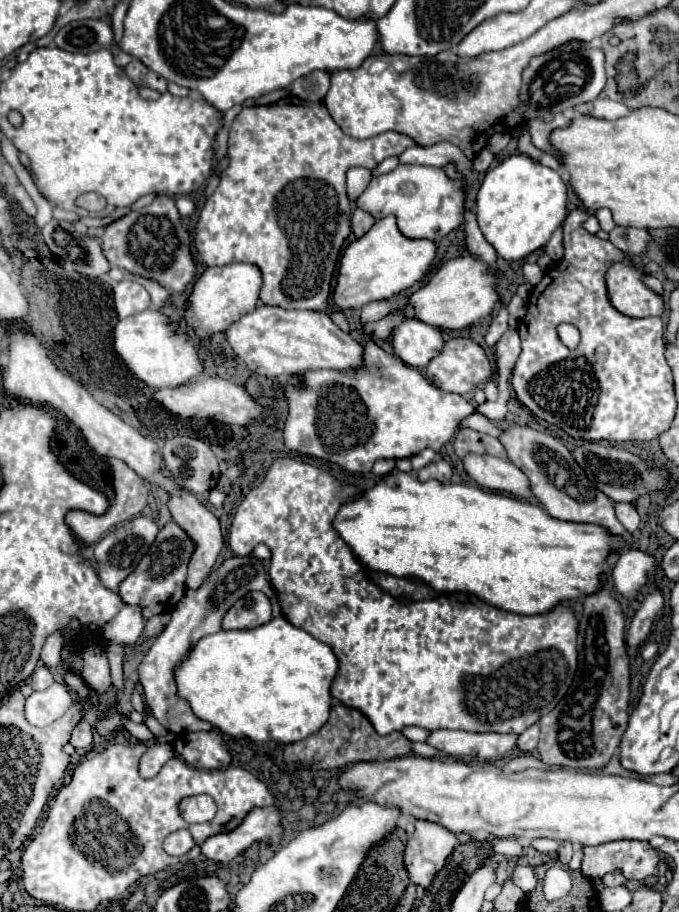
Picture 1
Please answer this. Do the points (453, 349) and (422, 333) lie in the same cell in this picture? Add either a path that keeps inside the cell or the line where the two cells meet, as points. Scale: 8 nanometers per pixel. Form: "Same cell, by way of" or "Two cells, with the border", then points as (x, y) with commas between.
Two cells, with the border (423, 371), (442, 352), (446, 337)

